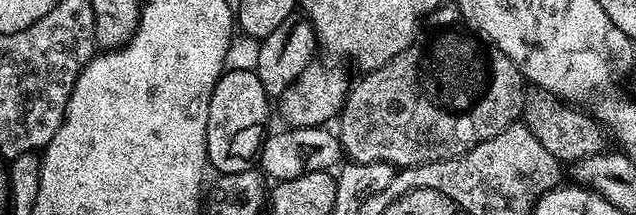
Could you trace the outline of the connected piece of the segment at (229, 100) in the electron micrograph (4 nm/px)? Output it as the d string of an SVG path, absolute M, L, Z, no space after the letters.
M230 70L220 74L216 86L208 97L208 122L206 123L207 164L217 170L217 174L237 173L249 168L257 160L260 146L263 145L268 125L268 104L270 98L255 71Z

